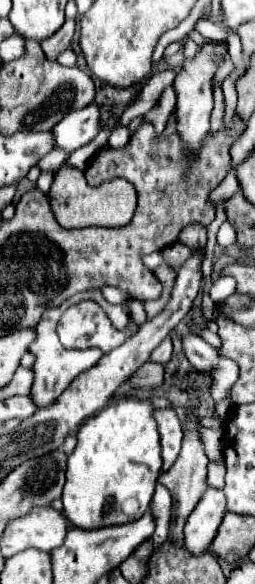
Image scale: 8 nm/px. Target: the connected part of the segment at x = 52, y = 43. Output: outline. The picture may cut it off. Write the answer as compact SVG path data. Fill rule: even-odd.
M66 19L62 29L58 29L58 33L54 33L54 37L50 37L50 39L40 43L42 51L46 53L46 57L50 57L50 61L56 61L62 51L70 49L70 43L72 43L72 37L74 37L74 29L76 29L74 19Z

